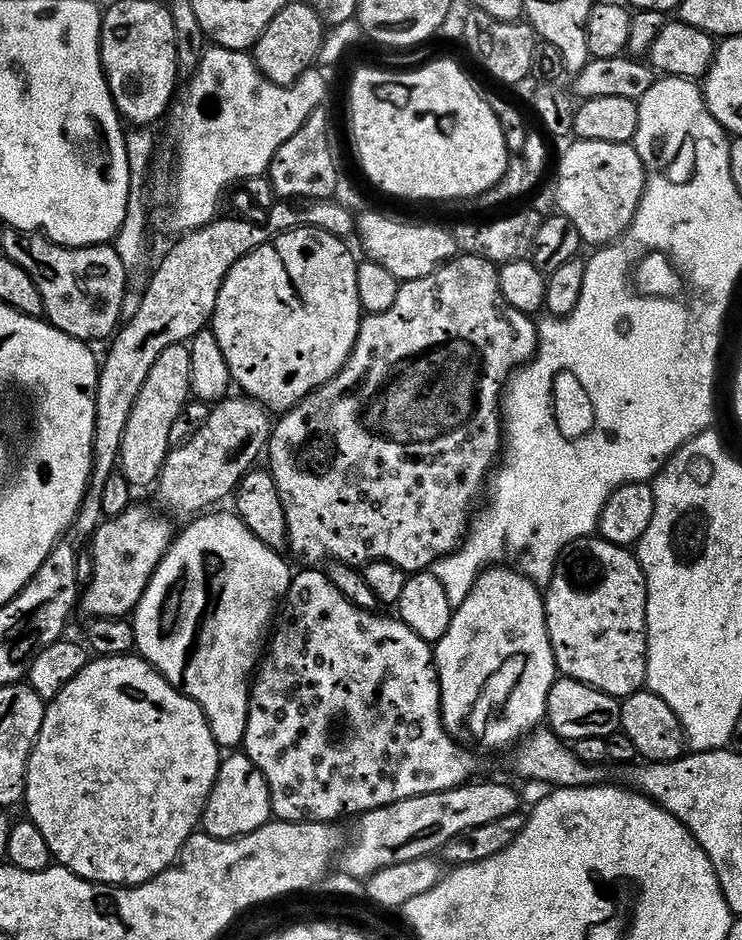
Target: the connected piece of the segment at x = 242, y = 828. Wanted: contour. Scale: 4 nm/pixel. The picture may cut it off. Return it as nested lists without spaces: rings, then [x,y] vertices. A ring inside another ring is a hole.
[[[244,752],[225,757],[201,820],[203,833],[215,840],[235,840],[268,824],[271,816],[272,795],[260,768]]]

